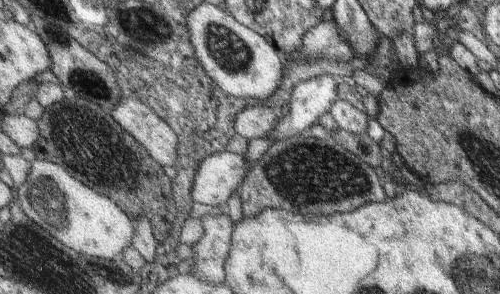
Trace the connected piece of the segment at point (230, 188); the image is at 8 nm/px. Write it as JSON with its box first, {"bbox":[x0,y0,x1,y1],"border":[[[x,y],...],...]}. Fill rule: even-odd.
{"bbox":[191,153,250,208],"border":[[[213,153],[200,161],[194,174],[191,199],[209,207],[225,208],[229,196],[246,178],[250,164],[236,153]]]}

